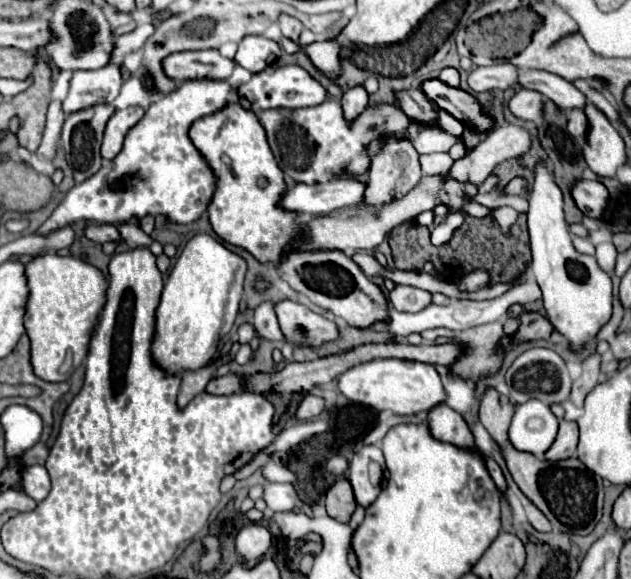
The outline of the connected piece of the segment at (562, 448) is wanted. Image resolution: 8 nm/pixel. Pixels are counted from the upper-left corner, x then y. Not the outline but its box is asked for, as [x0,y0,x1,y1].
[545,420,579,462]

